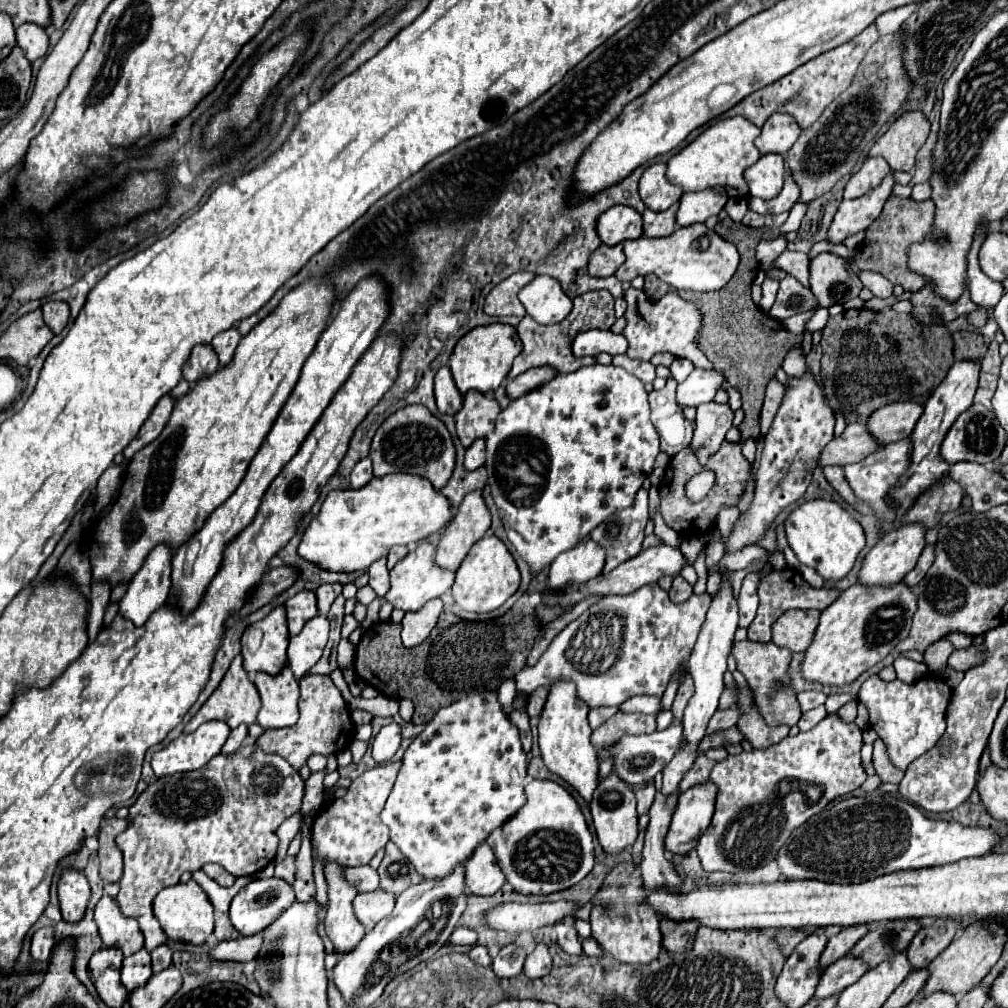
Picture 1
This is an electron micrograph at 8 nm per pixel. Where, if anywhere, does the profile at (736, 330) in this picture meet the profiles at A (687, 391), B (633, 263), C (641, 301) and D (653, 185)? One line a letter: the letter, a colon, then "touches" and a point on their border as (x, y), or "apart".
A: touches (720, 374)
B: touches (731, 277)
C: touches (701, 328)
D: apart

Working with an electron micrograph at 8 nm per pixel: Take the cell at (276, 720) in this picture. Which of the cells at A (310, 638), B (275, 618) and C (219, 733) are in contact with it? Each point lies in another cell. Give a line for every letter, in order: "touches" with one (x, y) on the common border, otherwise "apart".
A: touches (292, 672)
B: touches (267, 672)
C: apart

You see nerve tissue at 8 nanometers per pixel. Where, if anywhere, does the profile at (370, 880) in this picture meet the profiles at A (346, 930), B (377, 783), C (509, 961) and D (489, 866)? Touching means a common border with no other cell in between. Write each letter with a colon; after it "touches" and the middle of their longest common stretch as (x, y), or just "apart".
A: touches (350, 881)
B: touches (357, 865)
C: apart
D: apart

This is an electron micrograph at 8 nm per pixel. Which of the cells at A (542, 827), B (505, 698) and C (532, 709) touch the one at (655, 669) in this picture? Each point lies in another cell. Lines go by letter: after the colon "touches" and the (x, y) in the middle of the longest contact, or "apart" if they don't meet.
A: apart
B: touches (514, 687)
C: touches (536, 688)

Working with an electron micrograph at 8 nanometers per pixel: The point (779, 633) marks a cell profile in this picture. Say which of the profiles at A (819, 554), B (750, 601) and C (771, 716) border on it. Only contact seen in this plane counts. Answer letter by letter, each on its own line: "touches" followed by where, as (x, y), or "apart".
A: apart
B: apart
C: touches (781, 647)

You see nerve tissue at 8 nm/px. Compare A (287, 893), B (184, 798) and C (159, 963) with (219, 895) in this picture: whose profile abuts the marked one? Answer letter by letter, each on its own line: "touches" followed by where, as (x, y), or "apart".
A: touches (237, 894)
B: touches (245, 875)
C: apart

